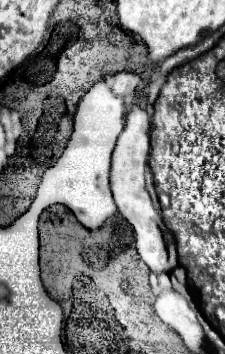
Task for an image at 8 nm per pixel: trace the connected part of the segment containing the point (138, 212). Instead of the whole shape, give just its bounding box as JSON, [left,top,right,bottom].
[110,104,178,272]

